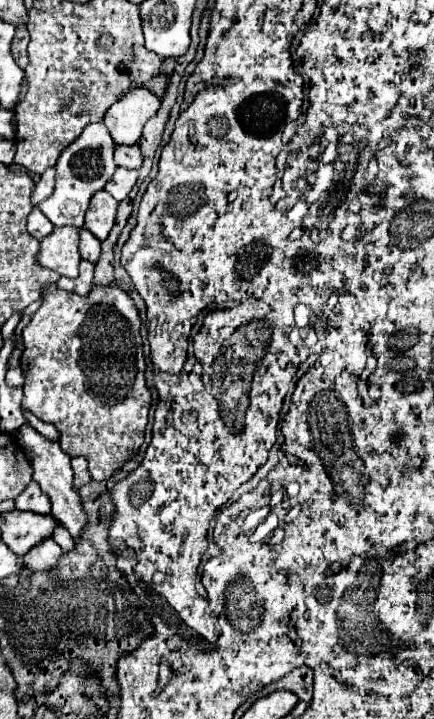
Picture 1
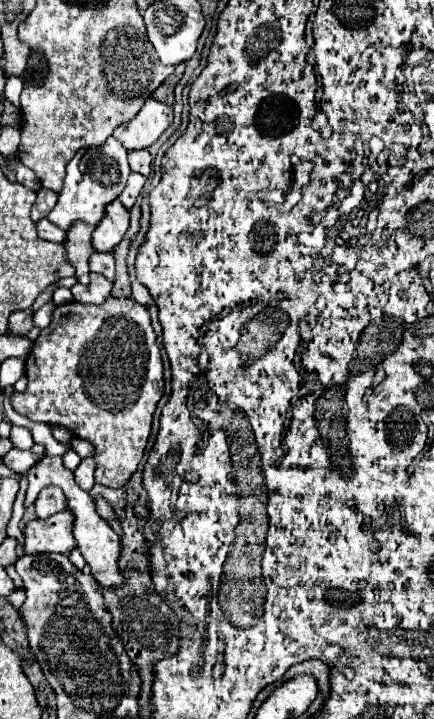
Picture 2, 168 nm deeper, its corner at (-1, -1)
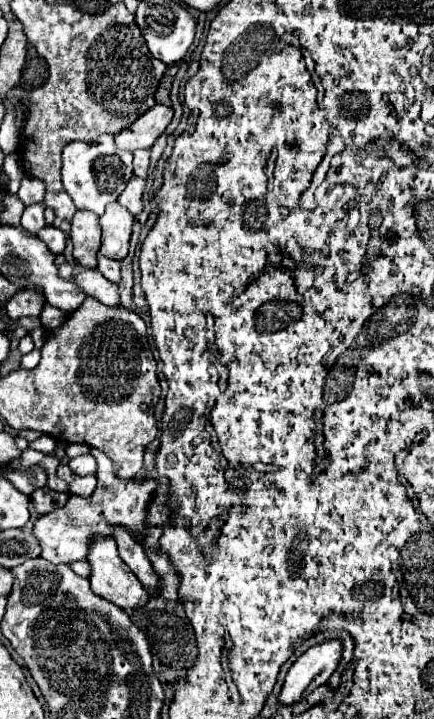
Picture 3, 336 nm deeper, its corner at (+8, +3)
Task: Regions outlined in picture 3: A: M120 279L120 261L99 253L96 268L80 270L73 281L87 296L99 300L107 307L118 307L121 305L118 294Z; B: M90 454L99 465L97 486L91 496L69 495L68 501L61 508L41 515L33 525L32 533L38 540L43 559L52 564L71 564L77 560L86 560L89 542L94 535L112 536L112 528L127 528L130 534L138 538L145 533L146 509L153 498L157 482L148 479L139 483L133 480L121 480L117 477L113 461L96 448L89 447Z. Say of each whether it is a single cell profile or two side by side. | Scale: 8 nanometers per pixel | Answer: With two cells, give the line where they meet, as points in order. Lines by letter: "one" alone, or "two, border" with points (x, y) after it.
A: two, border (95, 269), (111, 282), (117, 283)
B: one

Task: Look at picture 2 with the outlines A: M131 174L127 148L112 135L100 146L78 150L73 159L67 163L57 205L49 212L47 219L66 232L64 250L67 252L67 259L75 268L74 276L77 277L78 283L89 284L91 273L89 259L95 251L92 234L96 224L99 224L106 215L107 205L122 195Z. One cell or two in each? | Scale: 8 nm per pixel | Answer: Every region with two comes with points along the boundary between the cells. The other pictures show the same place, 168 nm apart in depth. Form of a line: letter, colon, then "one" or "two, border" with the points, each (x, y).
A: two, border (95, 226), (86, 221), (78, 220), (67, 233)

